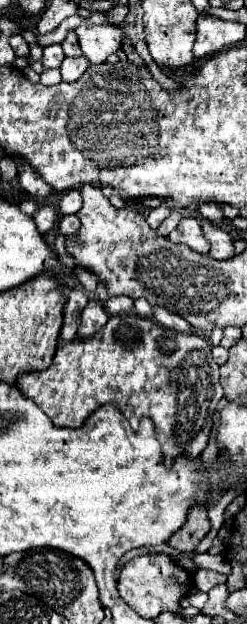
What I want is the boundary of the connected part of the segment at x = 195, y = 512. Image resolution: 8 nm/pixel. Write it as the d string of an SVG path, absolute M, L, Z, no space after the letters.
M195 502L193 510L189 510L189 518L185 520L185 526L181 526L181 530L167 540L167 546L175 548L177 552L193 554L201 538L209 532L209 528L211 524L207 518L207 506L201 506L201 502Z

